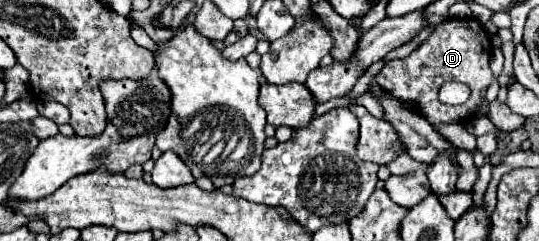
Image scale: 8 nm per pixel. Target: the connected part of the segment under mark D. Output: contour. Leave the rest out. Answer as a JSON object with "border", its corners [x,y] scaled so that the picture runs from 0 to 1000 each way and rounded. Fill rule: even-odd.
{"border":[[[831,75],[820,100],[813,100],[805,133],[761,232],[742,249],[724,249],[698,315],[698,340],[720,390],[753,415],[761,432],[772,432],[779,473],[798,515],[868,506],[879,490],[891,398],[913,340],[913,290],[905,241],[909,216],[913,216],[909,149],[883,75]],[[831,332],[850,332],[868,349],[872,407],[857,440],[827,440],[813,415],[813,373]]]}

